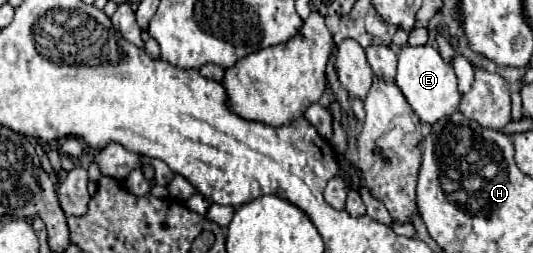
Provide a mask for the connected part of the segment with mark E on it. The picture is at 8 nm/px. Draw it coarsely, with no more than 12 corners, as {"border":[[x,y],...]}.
{"border":[[403,46],[395,84],[421,122],[459,108],[453,68],[433,46]]}

